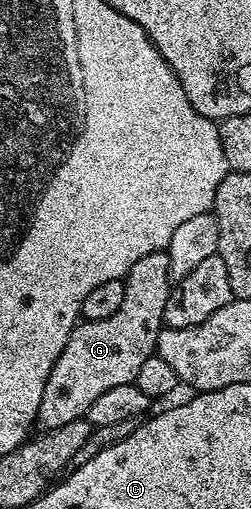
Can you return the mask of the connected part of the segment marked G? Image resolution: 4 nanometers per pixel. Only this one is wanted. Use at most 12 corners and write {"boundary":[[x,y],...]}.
{"boundary":[[168,252],[143,255],[119,311],[82,320],[55,359],[36,424],[82,420],[156,354]]}

